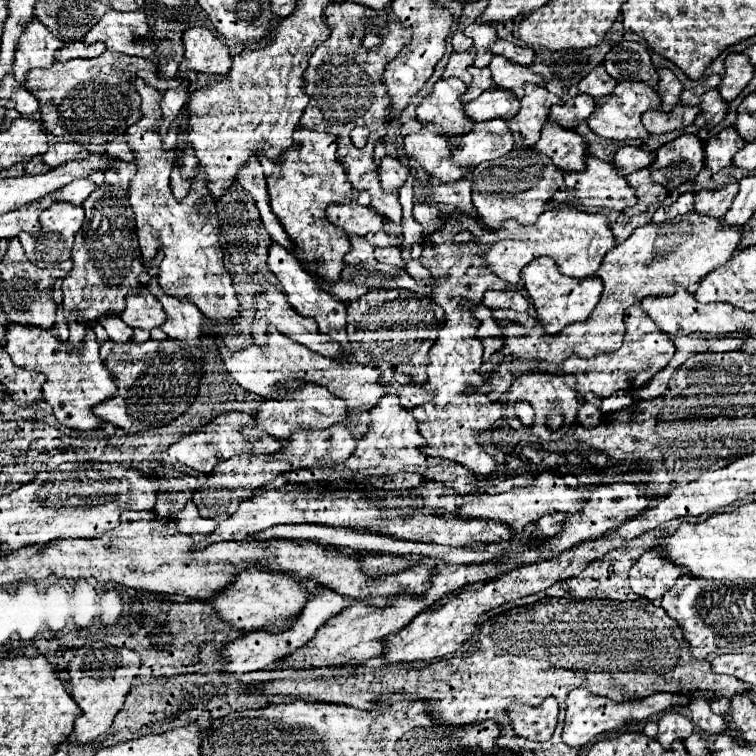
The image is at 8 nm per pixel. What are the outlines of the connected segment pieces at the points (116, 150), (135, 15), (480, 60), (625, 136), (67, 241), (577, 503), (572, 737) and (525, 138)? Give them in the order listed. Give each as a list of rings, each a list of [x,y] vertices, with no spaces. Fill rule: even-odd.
[[[120,134],[113,142],[106,144],[106,154],[114,156],[114,158],[120,158],[120,160],[126,160],[126,162],[132,162],[134,160],[134,154],[130,150],[130,146],[127,143],[127,136]]]
[[[110,10],[102,20],[88,32],[84,42],[104,42],[108,50],[126,54],[126,56],[140,56],[150,58],[156,50],[156,46],[146,40],[150,34],[148,28],[148,14],[144,10],[138,12],[116,12]],[[138,42],[146,44],[138,44]]]
[[[476,22],[476,24],[467,26],[464,32],[466,32],[466,36],[473,39],[473,45],[476,49],[474,66],[478,66],[478,68],[488,66],[488,62],[492,60],[492,52],[490,52],[489,47],[496,40],[496,28],[492,24]]]
[[[644,84],[644,94],[636,94],[630,86],[628,90],[612,92],[610,96],[604,96],[600,100],[596,100],[596,110],[594,116],[590,116],[588,126],[592,132],[596,132],[602,138],[610,138],[610,140],[630,140],[630,138],[638,138],[638,140],[646,140],[650,134],[642,124],[642,114],[648,110],[658,110],[660,108],[660,96]]]
[[[52,204],[40,214],[42,230],[38,234],[22,232],[20,242],[32,264],[58,266],[70,258],[72,242],[84,222],[84,210],[72,204]]]
[[[550,486],[550,488],[512,488],[498,496],[488,496],[486,500],[476,500],[472,504],[464,504],[460,508],[460,516],[486,516],[492,520],[506,520],[510,528],[514,528],[518,534],[532,522],[536,522],[544,514],[554,512],[566,512],[574,514],[582,510],[582,500],[576,498],[576,492],[568,486]]]
[[[576,688],[568,694],[566,698],[566,720],[564,720],[564,730],[562,730],[562,740],[568,744],[568,746],[584,746],[588,744],[592,738],[596,738],[598,734],[604,734],[604,732],[610,732],[610,730],[616,730],[616,728],[622,728],[628,720],[648,720],[656,714],[662,714],[670,708],[676,708],[676,706],[688,706],[690,700],[682,694],[666,694],[666,692],[658,692],[658,694],[652,694],[644,700],[636,700],[636,702],[614,702],[610,698],[604,698],[604,696],[596,696],[588,690],[582,690],[582,688]]]
[[[526,84],[524,88],[524,98],[522,108],[518,112],[518,116],[514,116],[514,120],[510,120],[510,130],[514,136],[514,142],[520,148],[532,148],[538,140],[540,140],[540,132],[548,120],[550,108],[554,104],[562,104],[562,100],[554,94],[550,94],[546,88],[542,86],[534,86],[534,84]]]

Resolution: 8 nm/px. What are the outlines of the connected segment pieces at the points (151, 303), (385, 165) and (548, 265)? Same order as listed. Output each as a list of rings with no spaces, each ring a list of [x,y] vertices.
[[[140,288],[136,296],[130,296],[130,300],[126,300],[126,310],[122,312],[122,320],[130,328],[152,330],[160,328],[166,322],[166,312],[162,304],[158,304],[158,300],[146,288]]]
[[[384,156],[378,166],[378,176],[384,192],[398,192],[398,188],[408,178],[408,166],[404,166],[400,160],[392,156]]]
[[[552,258],[532,260],[522,270],[522,278],[524,278],[524,288],[528,290],[528,296],[538,312],[538,320],[548,334],[556,334],[562,328],[566,328],[568,324],[584,322],[590,316],[590,312],[594,310],[594,306],[598,304],[600,294],[602,294],[602,282],[598,278],[574,280],[570,276],[564,276],[558,272],[558,266]]]

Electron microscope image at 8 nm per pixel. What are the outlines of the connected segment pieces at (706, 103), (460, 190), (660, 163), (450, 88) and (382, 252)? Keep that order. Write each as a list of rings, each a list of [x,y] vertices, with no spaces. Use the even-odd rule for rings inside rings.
[[[708,90],[702,96],[702,104],[700,104],[702,112],[698,116],[698,120],[694,122],[698,128],[714,128],[718,126],[726,114],[728,114],[728,102],[722,100],[718,90]]]
[[[458,180],[458,182],[450,182],[450,184],[438,184],[434,186],[434,202],[442,202],[442,204],[450,204],[454,208],[458,208],[460,212],[470,212],[472,210],[472,198],[470,198],[470,190],[472,190],[472,182],[470,180]]]
[[[682,134],[656,150],[656,162],[650,166],[652,178],[672,190],[694,180],[704,168],[704,142],[694,134]]]
[[[458,78],[438,80],[432,92],[416,108],[418,120],[422,124],[436,124],[444,128],[446,134],[466,134],[474,128],[472,118],[464,112],[462,94],[468,86]]]
[[[376,248],[374,258],[376,258],[378,262],[382,262],[382,264],[406,268],[406,262],[400,258],[400,250],[398,250],[398,248]]]

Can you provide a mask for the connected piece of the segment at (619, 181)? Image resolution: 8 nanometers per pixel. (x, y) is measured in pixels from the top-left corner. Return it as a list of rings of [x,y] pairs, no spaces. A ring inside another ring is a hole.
[[[588,158],[584,172],[564,174],[566,186],[572,194],[580,192],[576,202],[580,206],[604,206],[610,210],[624,210],[638,202],[634,188],[618,174],[616,166],[600,158]]]

